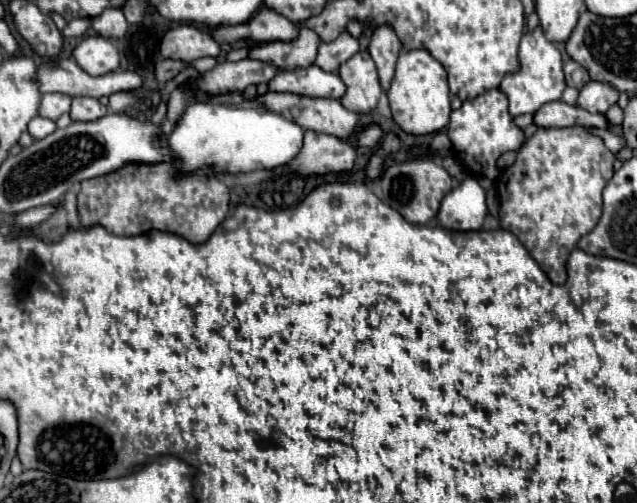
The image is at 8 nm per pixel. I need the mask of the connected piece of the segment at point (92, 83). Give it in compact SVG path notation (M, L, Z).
M53 59L45 65L41 65L37 69L37 79L41 83L41 93L65 93L65 95L71 95L71 97L87 95L87 97L95 97L95 99L143 87L143 77L137 75L135 71L113 71L113 73L107 73L107 75L91 77L73 59Z

